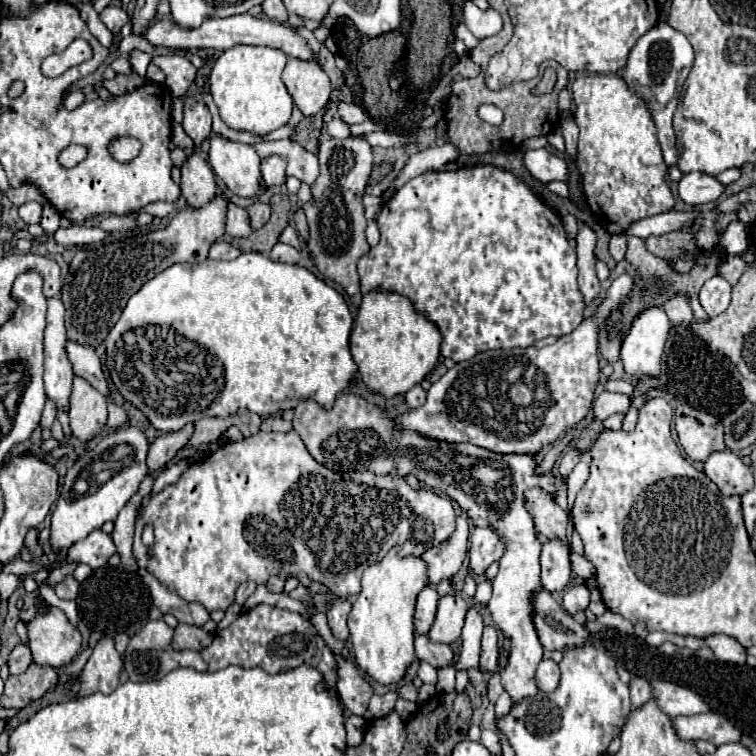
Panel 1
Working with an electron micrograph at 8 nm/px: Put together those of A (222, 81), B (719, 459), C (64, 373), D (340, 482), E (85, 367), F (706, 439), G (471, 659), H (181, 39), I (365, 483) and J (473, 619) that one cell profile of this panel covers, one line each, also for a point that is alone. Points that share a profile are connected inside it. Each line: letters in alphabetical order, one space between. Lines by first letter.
A
B
C
D I
E
F
G J
H

